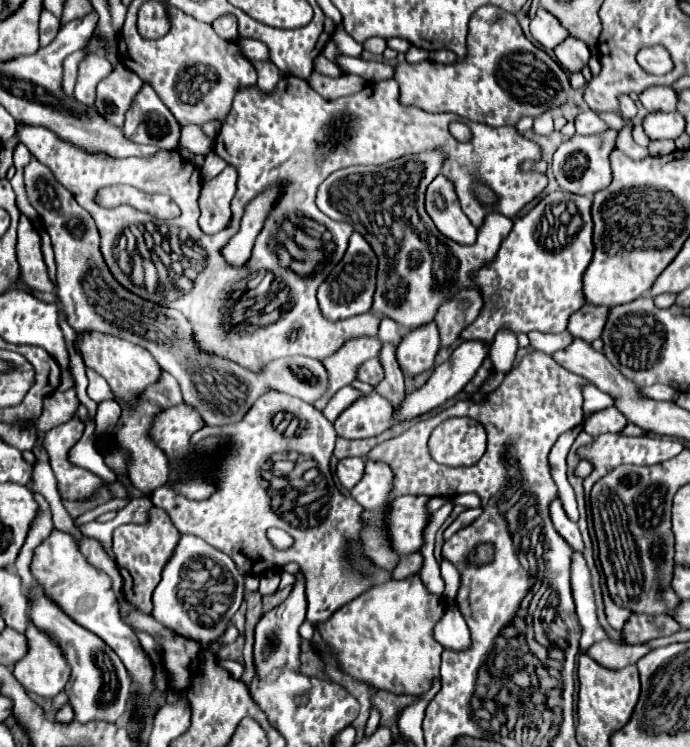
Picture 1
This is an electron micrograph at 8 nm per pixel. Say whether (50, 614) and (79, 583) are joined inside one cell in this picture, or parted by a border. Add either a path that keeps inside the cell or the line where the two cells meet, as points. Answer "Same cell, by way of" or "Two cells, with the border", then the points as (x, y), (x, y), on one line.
Two cells, with the border (37, 585), (40, 585), (44, 592), (47, 593), (47, 597), (51, 597), (63, 609), (66, 616), (69, 616), (76, 624), (83, 626), (89, 631)

